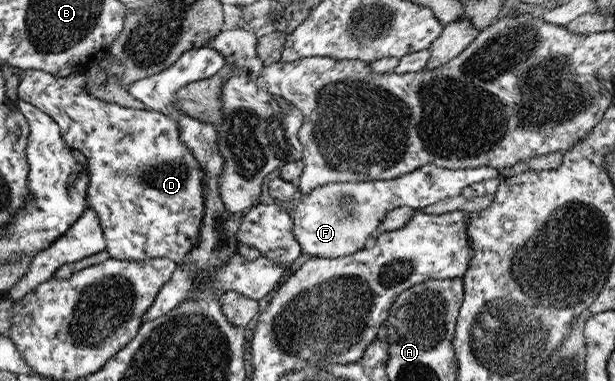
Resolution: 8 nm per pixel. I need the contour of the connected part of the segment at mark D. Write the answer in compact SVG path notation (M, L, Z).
M20 70L20 73L18 100L29 102L49 114L59 125L65 145L82 152L87 159L87 204L99 217L110 258L145 260L161 257L169 258L177 265L189 262L189 252L201 240L199 228L205 216L205 185L199 161L180 141L177 120L149 108L125 108L89 95L84 88L86 74L56 78L44 71Z

